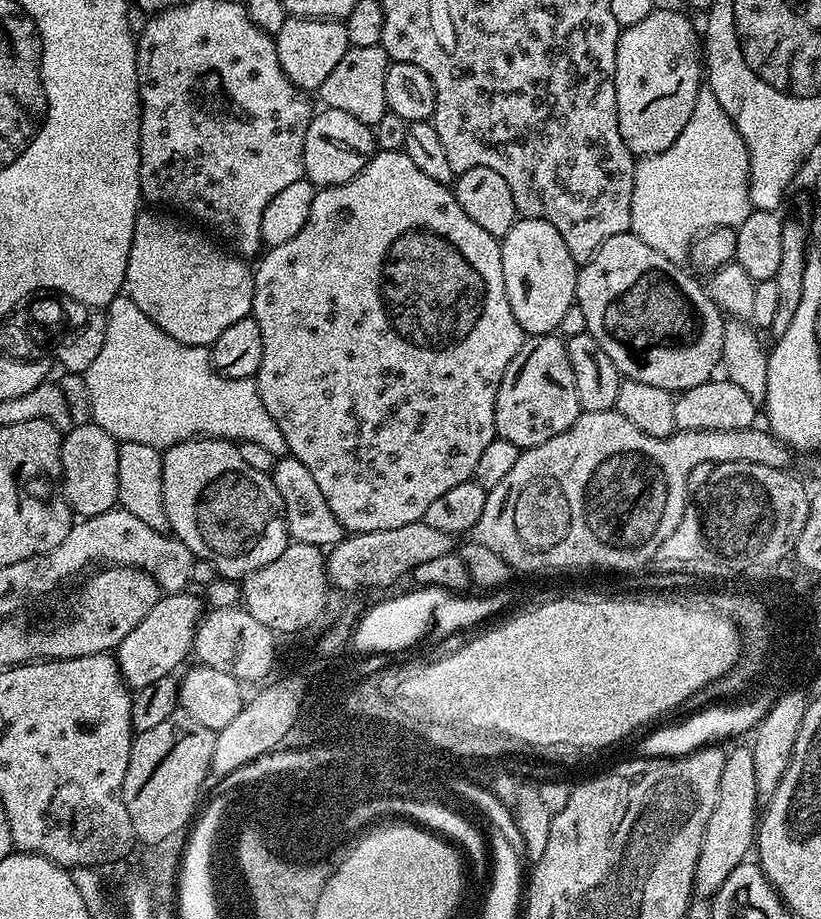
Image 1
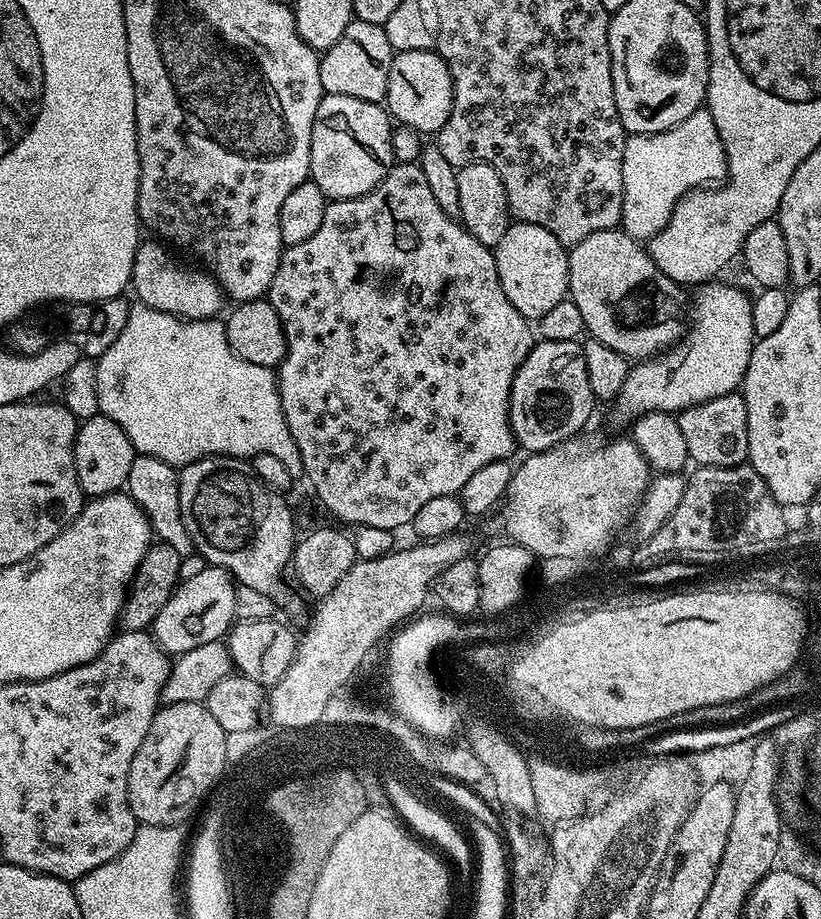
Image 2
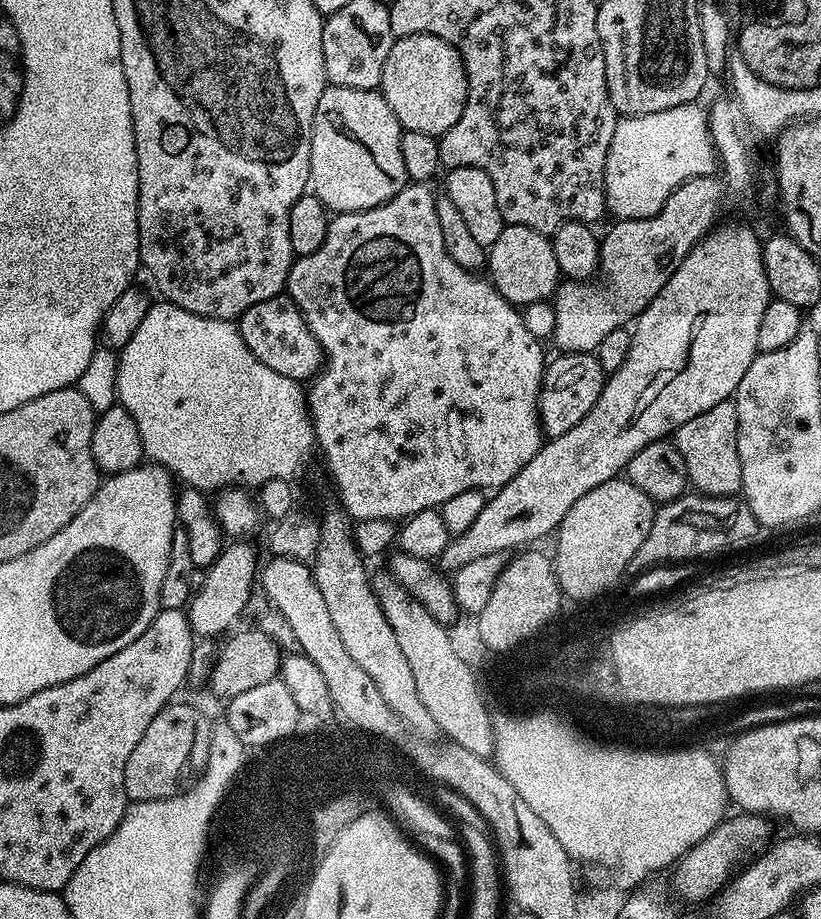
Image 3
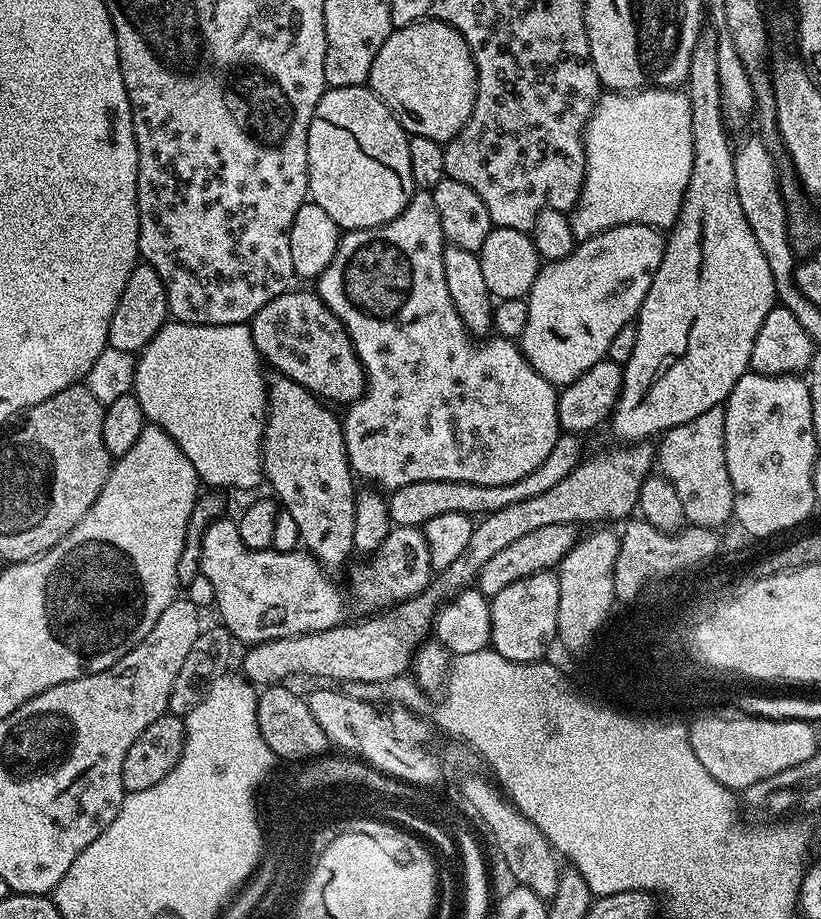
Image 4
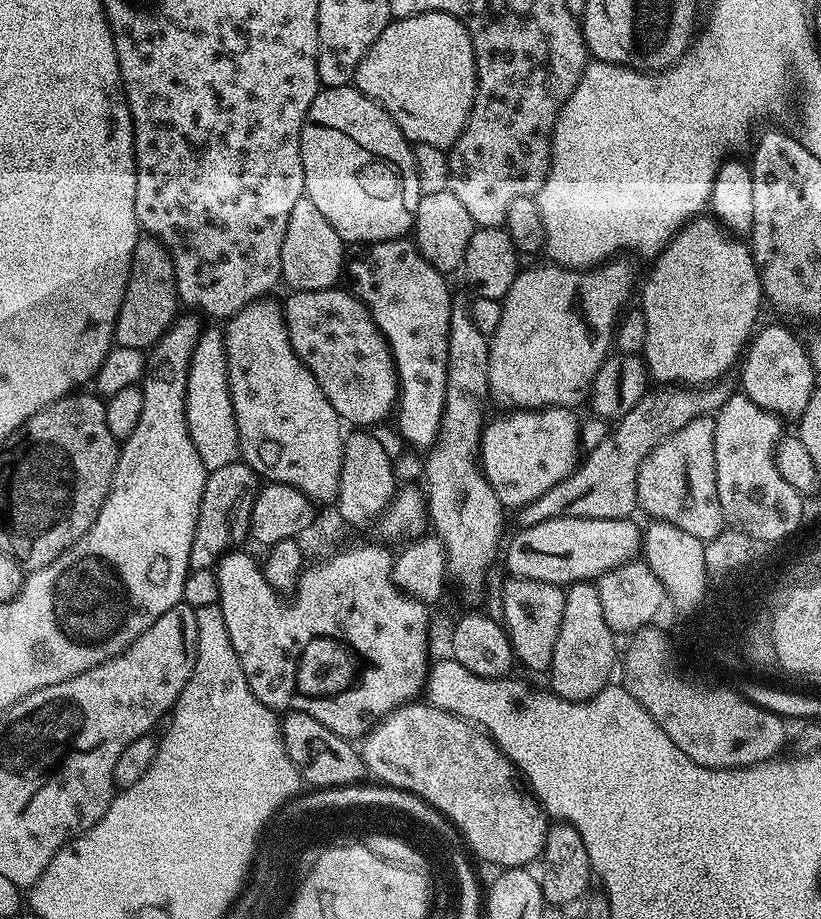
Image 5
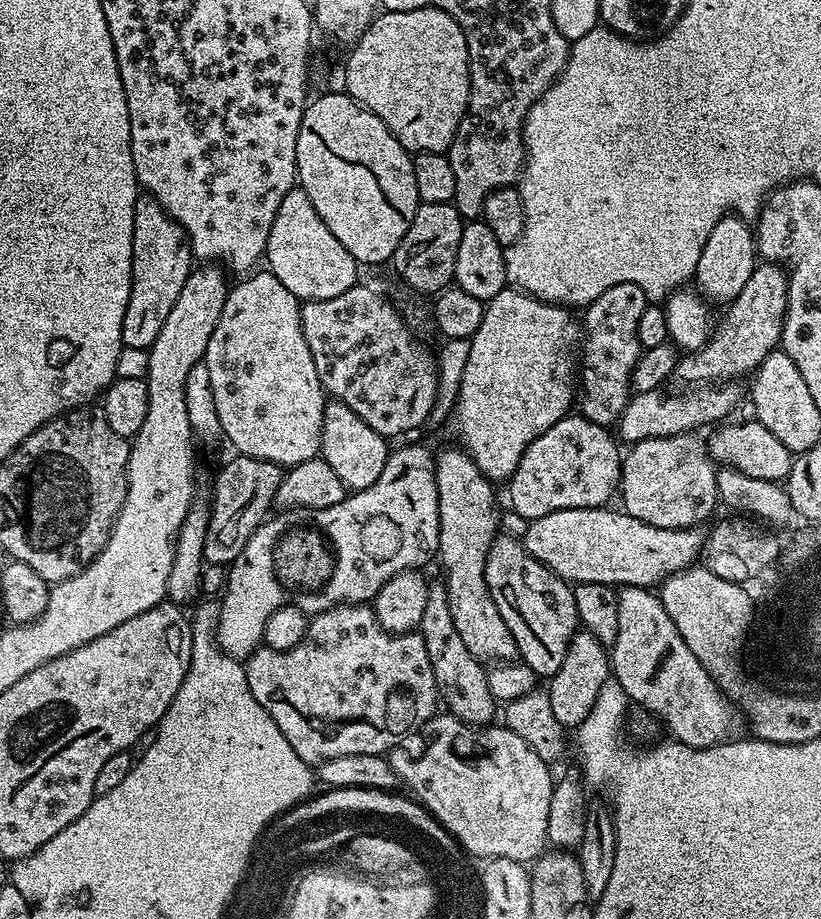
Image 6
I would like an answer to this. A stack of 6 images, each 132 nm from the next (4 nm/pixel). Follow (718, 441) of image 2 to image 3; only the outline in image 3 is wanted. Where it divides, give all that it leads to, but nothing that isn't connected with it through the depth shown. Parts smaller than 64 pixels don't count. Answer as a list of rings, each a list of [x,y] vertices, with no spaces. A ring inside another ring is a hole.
[[[732,400],[710,406],[706,414],[690,418],[674,433],[674,443],[686,462],[689,485],[706,496],[736,496],[742,489],[742,462],[738,462],[738,410]]]

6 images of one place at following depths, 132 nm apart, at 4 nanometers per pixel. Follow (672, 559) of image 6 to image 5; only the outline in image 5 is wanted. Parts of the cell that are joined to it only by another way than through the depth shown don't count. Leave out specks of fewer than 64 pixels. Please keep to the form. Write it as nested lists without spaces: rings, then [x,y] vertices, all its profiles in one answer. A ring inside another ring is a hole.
[[[552,517],[548,521],[538,522],[537,525],[521,527],[512,541],[507,541],[503,553],[504,564],[508,567],[507,575],[521,580],[537,580],[550,582],[561,586],[571,586],[581,582],[595,581],[597,576],[606,574],[618,566],[627,564],[641,551],[642,528],[636,525],[635,519],[615,519],[596,517]]]

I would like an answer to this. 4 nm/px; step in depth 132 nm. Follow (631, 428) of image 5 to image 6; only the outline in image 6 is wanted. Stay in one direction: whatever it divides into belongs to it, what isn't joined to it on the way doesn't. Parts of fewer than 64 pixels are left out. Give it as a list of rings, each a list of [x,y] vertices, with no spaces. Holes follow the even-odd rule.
[[[767,262],[757,263],[756,267],[753,270],[753,273],[750,274],[750,278],[746,281],[746,286],[742,287],[742,292],[738,294],[736,298],[732,300],[731,303],[727,305],[726,310],[728,313],[725,314],[724,318],[715,325],[712,335],[708,337],[707,343],[704,344],[704,347],[697,348],[695,350],[689,351],[687,354],[681,355],[676,361],[676,369],[672,371],[671,379],[673,381],[677,380],[678,383],[684,384],[680,386],[712,386],[717,382],[736,382],[741,378],[739,376],[747,377],[749,374],[755,373],[756,369],[759,368],[760,364],[764,361],[765,358],[771,354],[771,352],[777,351],[780,348],[780,335],[782,334],[782,326],[784,325],[784,311],[788,305],[788,273],[783,267],[779,264],[770,264]]]

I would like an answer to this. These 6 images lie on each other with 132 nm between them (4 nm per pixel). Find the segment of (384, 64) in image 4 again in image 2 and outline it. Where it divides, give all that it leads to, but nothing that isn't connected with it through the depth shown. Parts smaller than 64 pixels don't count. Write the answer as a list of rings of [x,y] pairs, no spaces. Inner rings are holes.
[[[430,50],[396,52],[390,66],[386,107],[393,121],[406,126],[414,126],[414,130],[418,130],[422,134],[439,132],[442,126],[446,126],[446,118],[450,118],[450,110],[452,109],[452,75],[448,69],[448,63],[437,52]]]

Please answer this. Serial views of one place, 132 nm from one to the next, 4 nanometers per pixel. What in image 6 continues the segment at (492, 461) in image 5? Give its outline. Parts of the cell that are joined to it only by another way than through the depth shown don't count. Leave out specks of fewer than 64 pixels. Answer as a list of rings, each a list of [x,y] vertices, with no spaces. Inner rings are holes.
[[[569,414],[530,442],[522,454],[522,462],[518,462],[506,484],[512,508],[524,522],[554,514],[554,510],[603,508],[611,496],[617,495],[622,452],[616,449],[617,441],[614,436],[612,441],[608,431],[603,424],[590,422],[579,414]]]

